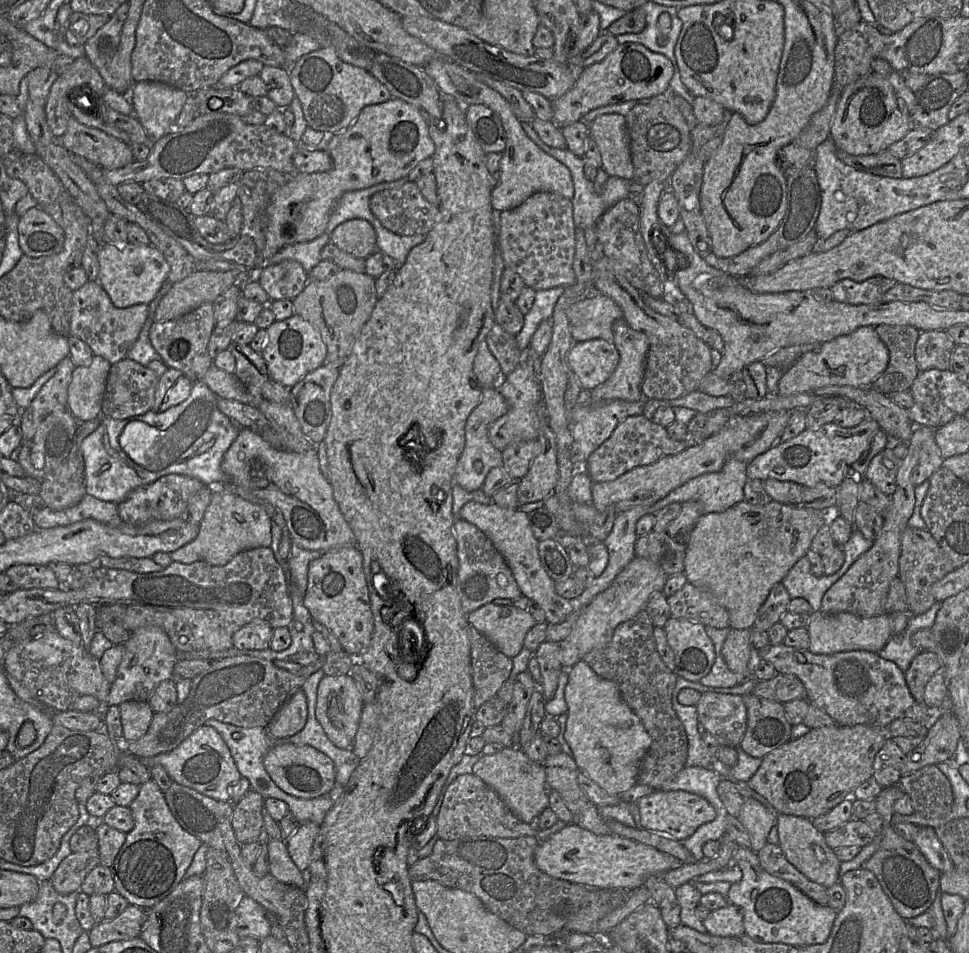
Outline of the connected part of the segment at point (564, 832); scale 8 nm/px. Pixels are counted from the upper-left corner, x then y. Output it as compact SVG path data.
M573 823L540 841L534 862L547 875L581 884L587 889L625 889L632 891L643 886L646 879L681 867L684 863L665 852L616 834L597 835Z

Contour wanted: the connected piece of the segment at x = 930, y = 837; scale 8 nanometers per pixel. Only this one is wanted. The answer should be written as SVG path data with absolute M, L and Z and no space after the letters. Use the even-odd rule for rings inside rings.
M920 826L913 842L932 867L941 873L953 869L951 858L937 837L936 829L929 826Z

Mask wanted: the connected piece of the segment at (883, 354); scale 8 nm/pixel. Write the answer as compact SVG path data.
M862 326L805 352L788 369L782 370L777 394L788 396L809 393L826 386L868 387L883 373L888 361L888 349L875 328Z

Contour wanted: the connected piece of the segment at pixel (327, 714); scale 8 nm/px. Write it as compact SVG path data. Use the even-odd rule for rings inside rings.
M349 675L325 676L317 689L316 718L328 739L338 748L351 748L364 706L362 694Z

